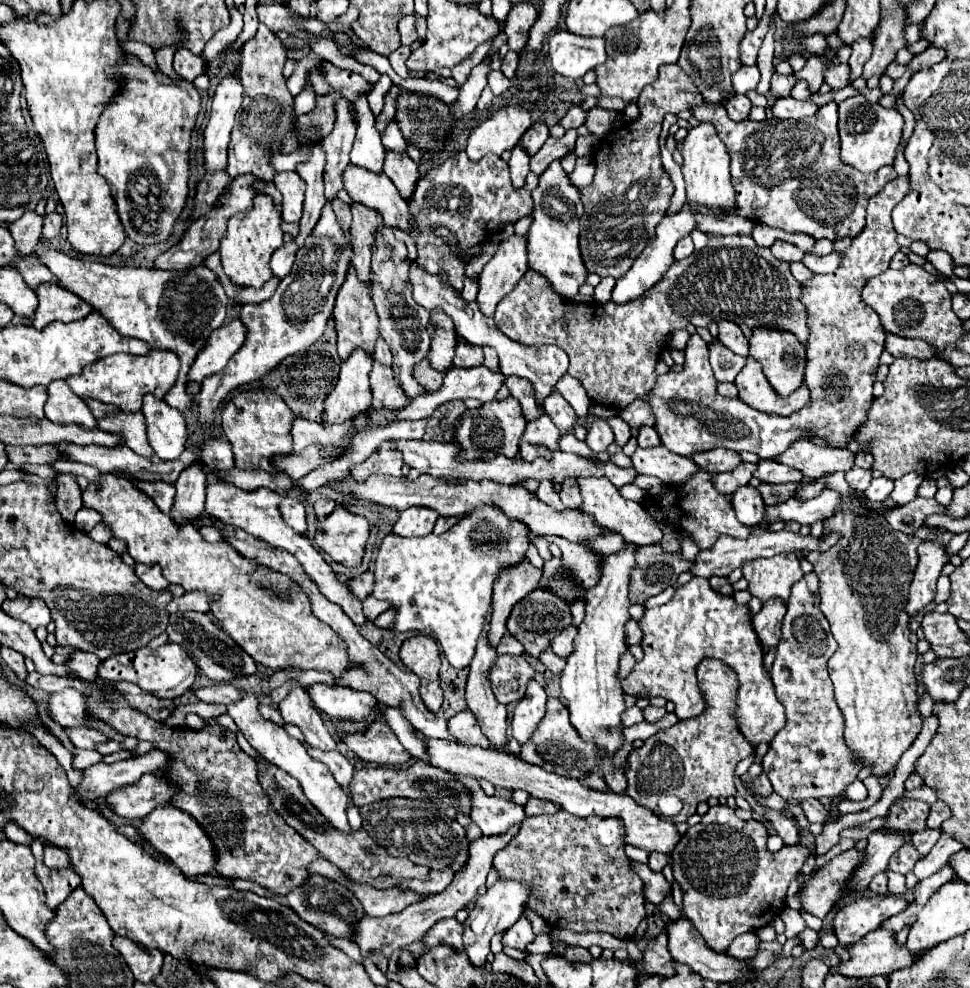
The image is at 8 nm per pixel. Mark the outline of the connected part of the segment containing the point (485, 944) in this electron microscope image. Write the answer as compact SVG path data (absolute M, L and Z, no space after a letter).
M498 879L492 887L488 887L488 891L484 895L478 895L474 909L470 911L470 915L464 923L464 947L466 947L466 953L468 953L472 965L486 963L486 957L490 953L492 935L506 931L520 919L520 915L524 911L524 901L528 901L530 893L532 893L532 885L526 885L522 881L512 881L512 879L508 879L508 881Z

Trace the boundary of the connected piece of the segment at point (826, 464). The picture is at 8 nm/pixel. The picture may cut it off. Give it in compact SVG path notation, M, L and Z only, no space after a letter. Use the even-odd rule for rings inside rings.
M806 439L796 441L790 449L786 449L782 455L776 457L778 463L796 467L802 471L804 477L818 479L828 473L842 471L854 467L854 453L850 449L830 449L830 447L818 447Z

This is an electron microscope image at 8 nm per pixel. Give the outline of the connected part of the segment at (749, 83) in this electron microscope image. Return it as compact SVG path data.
M742 65L742 67L732 75L732 87L734 87L736 93L748 93L748 91L756 89L758 81L760 81L760 71L758 71L756 65L752 65L752 67Z

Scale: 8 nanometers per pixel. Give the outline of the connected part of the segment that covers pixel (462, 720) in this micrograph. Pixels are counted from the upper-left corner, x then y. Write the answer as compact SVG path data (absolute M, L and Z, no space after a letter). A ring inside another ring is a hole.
M460 711L458 715L454 715L448 721L448 731L450 735L454 735L458 739L458 743L464 745L478 745L482 749L490 747L488 739L484 737L484 733L480 731L480 725L476 725L476 717L472 717L472 711Z

